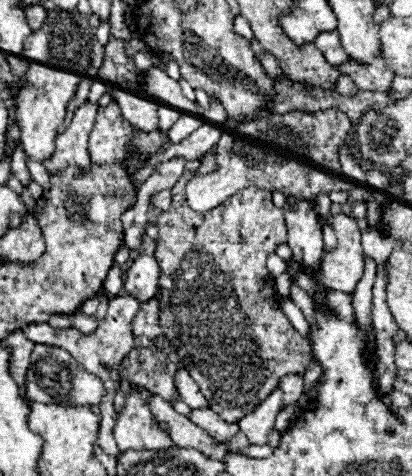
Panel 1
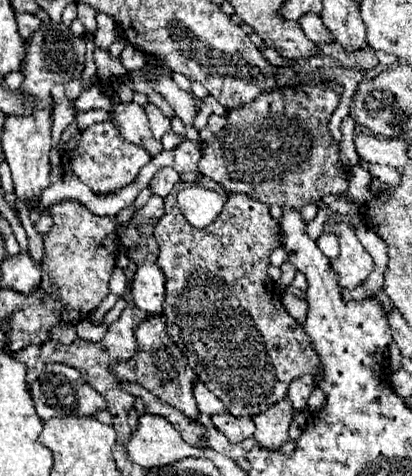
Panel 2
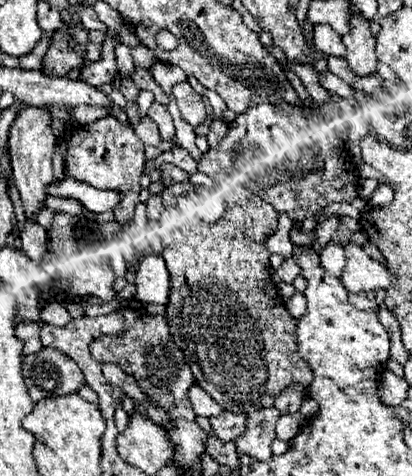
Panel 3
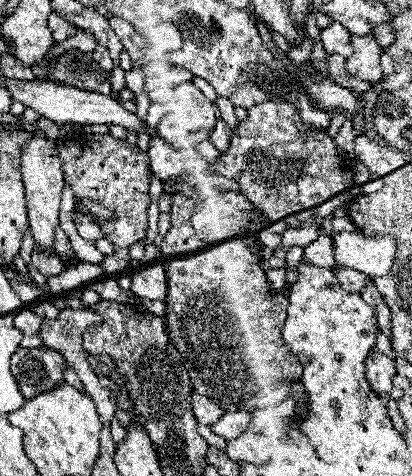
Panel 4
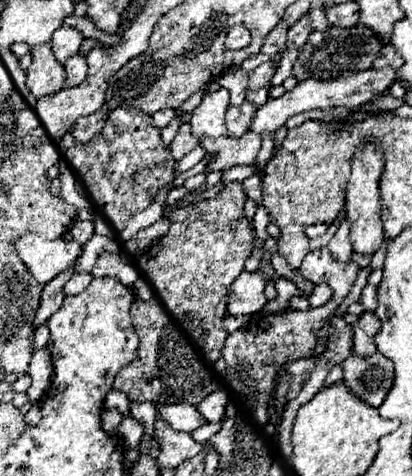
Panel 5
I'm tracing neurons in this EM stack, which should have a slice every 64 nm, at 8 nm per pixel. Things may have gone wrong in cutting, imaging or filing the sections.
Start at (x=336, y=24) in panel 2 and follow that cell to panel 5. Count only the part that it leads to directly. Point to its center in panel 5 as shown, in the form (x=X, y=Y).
(x=45, y=76)

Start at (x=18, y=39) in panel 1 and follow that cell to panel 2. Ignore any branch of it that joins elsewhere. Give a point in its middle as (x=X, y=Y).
(x=0, y=31)

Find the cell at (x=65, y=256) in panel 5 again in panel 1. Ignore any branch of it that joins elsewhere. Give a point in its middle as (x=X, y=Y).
(x=341, y=269)

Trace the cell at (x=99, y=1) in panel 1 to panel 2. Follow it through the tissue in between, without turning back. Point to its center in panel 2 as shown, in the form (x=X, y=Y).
(x=85, y=12)

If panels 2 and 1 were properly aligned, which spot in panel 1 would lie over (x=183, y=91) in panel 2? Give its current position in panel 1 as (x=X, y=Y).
(x=191, y=102)

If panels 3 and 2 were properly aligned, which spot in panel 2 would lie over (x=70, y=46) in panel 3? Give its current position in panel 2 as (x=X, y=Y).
(x=58, y=54)

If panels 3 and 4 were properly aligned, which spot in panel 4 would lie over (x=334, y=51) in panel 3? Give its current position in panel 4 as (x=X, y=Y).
(x=340, y=50)

